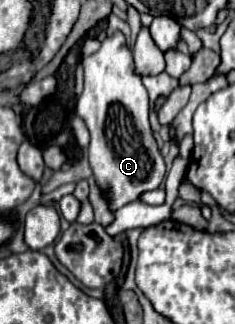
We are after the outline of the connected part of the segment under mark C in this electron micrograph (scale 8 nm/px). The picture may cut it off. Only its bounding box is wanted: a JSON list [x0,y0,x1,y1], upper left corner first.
[77,32,165,210]

